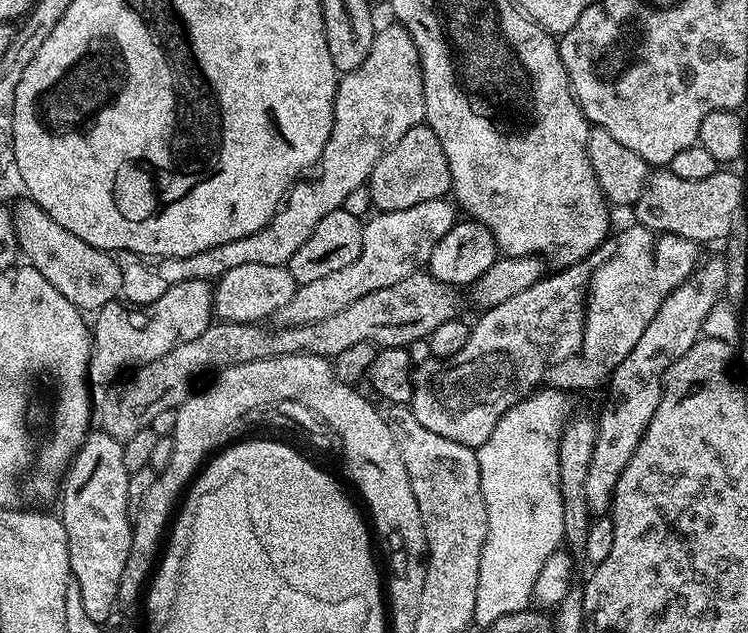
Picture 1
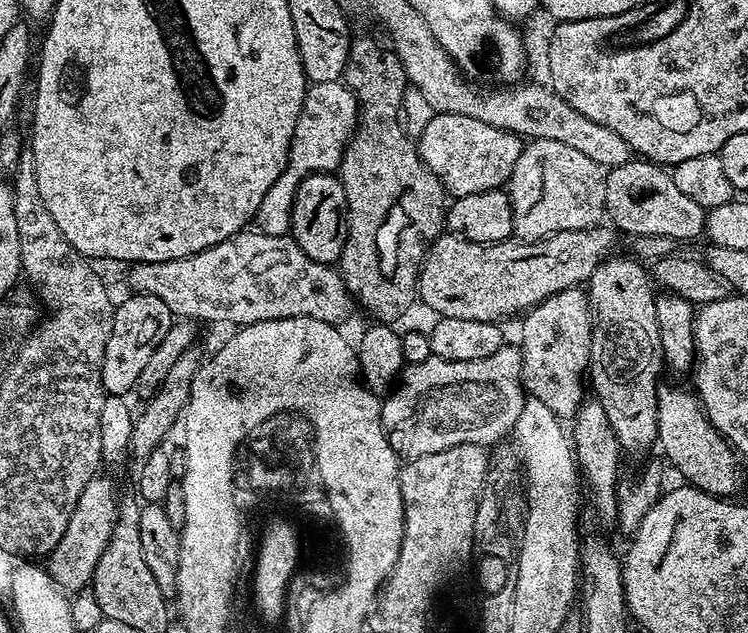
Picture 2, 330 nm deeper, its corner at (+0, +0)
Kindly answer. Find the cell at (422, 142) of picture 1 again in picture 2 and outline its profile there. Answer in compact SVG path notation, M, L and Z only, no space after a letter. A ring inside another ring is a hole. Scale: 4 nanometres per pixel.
M437 112L429 117L418 135L416 148L420 151L422 162L440 179L449 197L482 194L507 185L525 146L521 137L498 126L478 122L478 118L466 118L466 114Z

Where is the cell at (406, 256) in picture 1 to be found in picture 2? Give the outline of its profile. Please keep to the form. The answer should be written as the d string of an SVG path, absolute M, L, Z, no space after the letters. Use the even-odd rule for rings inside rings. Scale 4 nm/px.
M528 140L525 143L522 154L518 158L518 166L514 166L514 174L506 185L506 191L510 202L512 203L512 231L515 239L521 242L531 242L534 240L543 240L546 236L552 236L556 232L565 232L566 230L586 230L587 228L597 227L606 216L606 182L604 181L606 172L599 164L590 162L586 154L574 150L570 146L565 146L563 142L554 142L553 140Z

